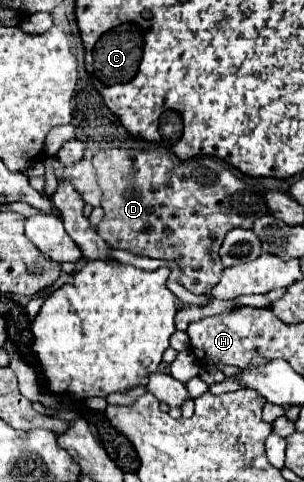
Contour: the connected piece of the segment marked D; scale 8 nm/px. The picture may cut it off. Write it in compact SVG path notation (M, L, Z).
M111 148L95 152L93 168L97 184L103 192L101 208L105 210L105 218L97 226L99 236L105 238L111 248L127 250L137 256L177 260L181 272L185 274L185 278L179 278L179 284L193 294L209 294L211 288L221 280L225 266L219 262L219 248L227 232L233 228L251 230L255 220L269 212L265 196L261 192L251 192L243 180L239 180L219 160L211 156L197 156L193 170L193 162L173 164L167 154L157 150Z

